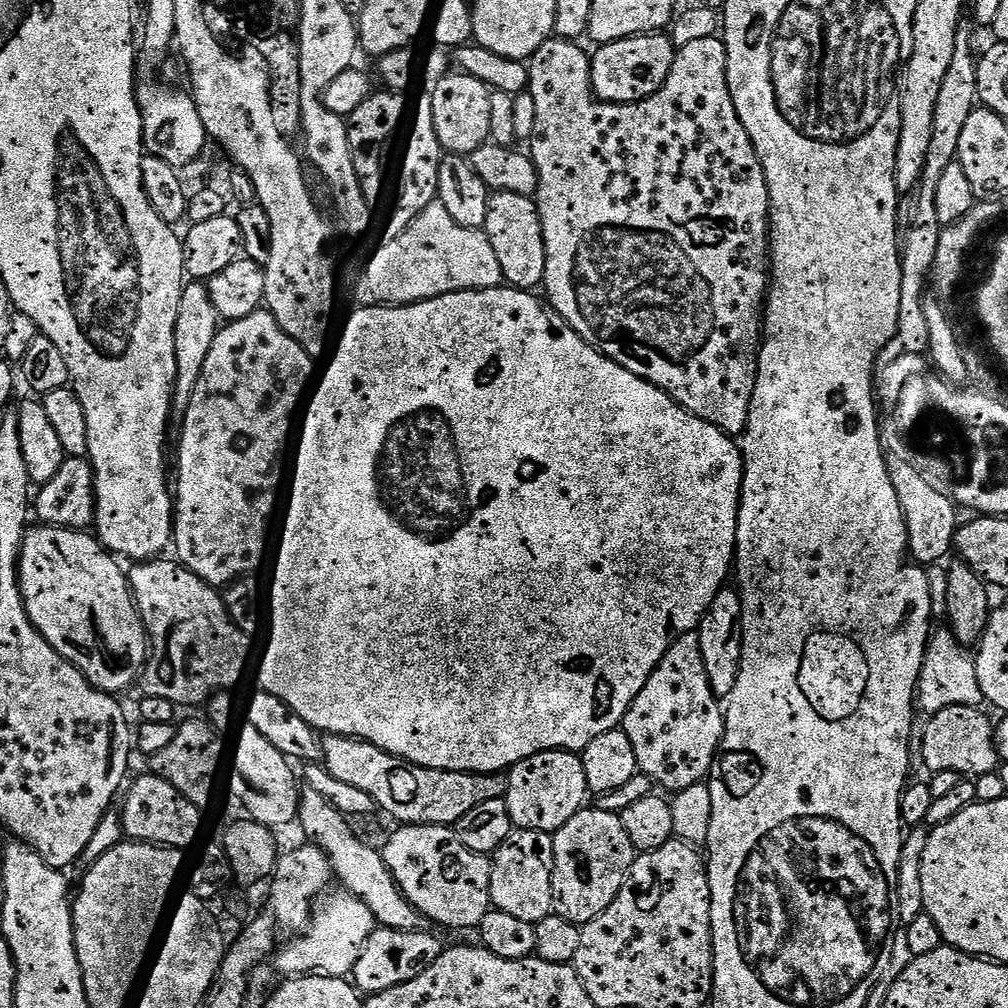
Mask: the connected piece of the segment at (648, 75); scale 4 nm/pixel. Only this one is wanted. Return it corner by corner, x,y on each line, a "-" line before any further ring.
649,34
646,36
631,36
629,40
613,40
600,46
597,52
594,52
592,59
592,83
597,95
610,104
638,104
642,100
649,100
651,96
655,96
657,92
661,92
664,85
668,83
676,65
678,63
678,48
672,45
672,40
668,34

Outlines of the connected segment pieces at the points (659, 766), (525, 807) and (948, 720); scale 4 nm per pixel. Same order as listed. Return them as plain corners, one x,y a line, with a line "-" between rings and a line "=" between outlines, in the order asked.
689,634
673,643
646,689
648,705
636,720
640,727
638,751
643,775
649,776
660,788
672,788
673,793
709,779
711,772
708,771
715,764
717,767
722,752
720,743
726,740
724,712
720,709
720,700
716,697
718,692
710,675
710,664
704,661
698,637
=
539,752
523,765
524,785
520,788
520,808
528,823
525,825
531,831
560,834
580,811
585,811
584,803
588,800
590,789
590,768
580,759
574,752
=
950,706
935,713
924,732
924,760
933,773
959,772
961,777
975,778
997,771
1001,767
996,748
994,720
979,707

